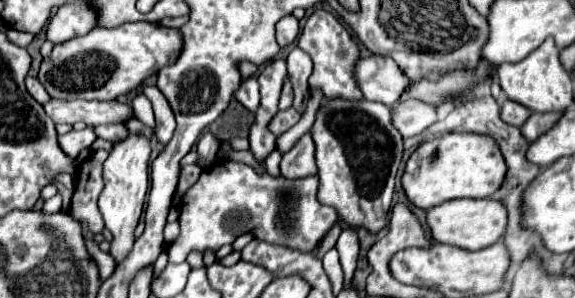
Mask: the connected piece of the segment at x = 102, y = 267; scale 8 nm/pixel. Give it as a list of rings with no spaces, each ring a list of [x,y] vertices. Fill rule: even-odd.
[[[85,237],[85,245],[87,245],[87,253],[91,253],[91,259],[93,259],[93,261],[97,263],[97,267],[99,267],[99,277],[101,277],[101,281],[105,281],[105,279],[115,271],[115,261],[111,259],[109,253],[103,253],[91,237]]]

